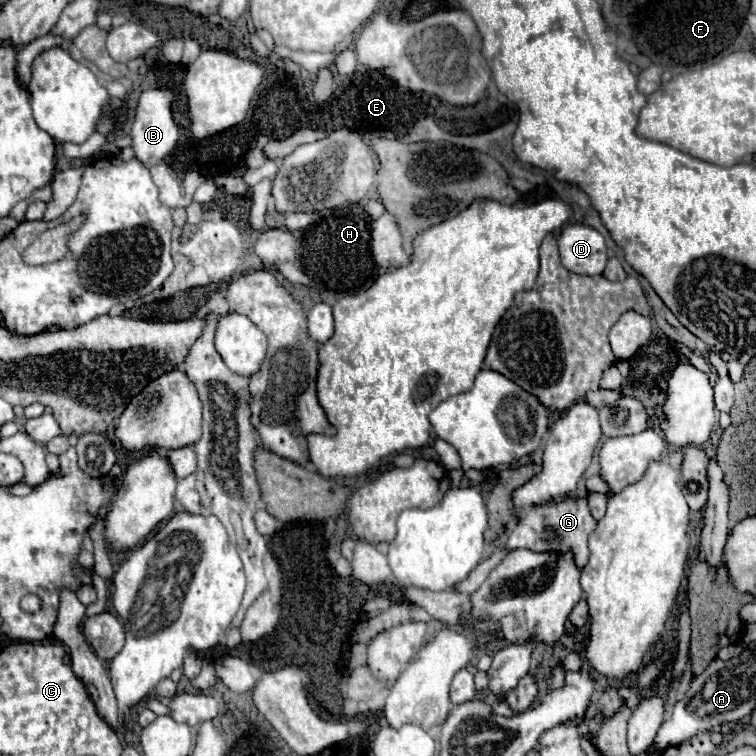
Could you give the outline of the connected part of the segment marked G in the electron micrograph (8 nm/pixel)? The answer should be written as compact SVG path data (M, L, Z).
M566 496L548 504L536 504L526 508L522 516L518 516L518 524L514 524L514 528L508 528L498 542L508 542L508 544L502 544L502 548L506 550L528 548L532 552L558 552L558 554L572 552L576 566L582 570L588 560L586 540L594 528L596 528L596 520L588 512L586 498Z

